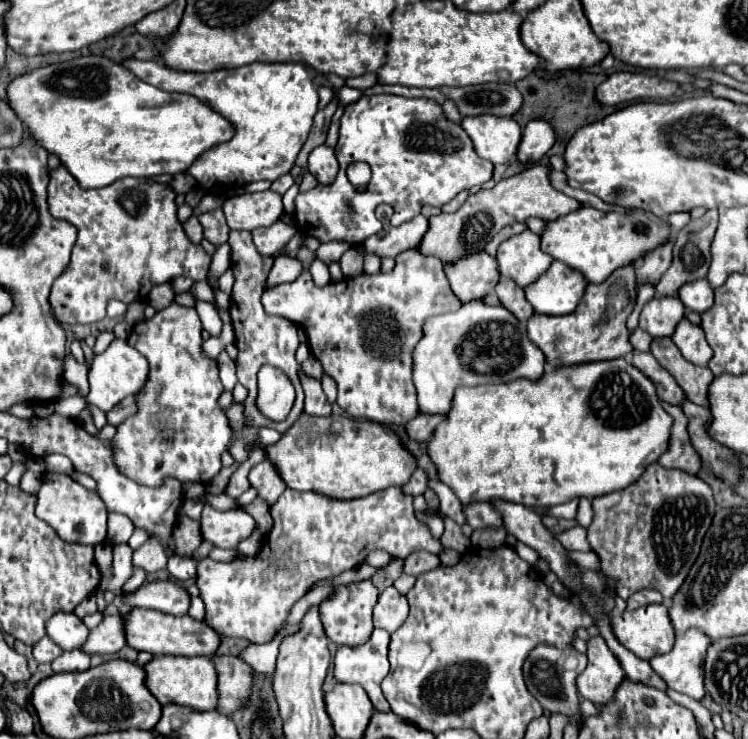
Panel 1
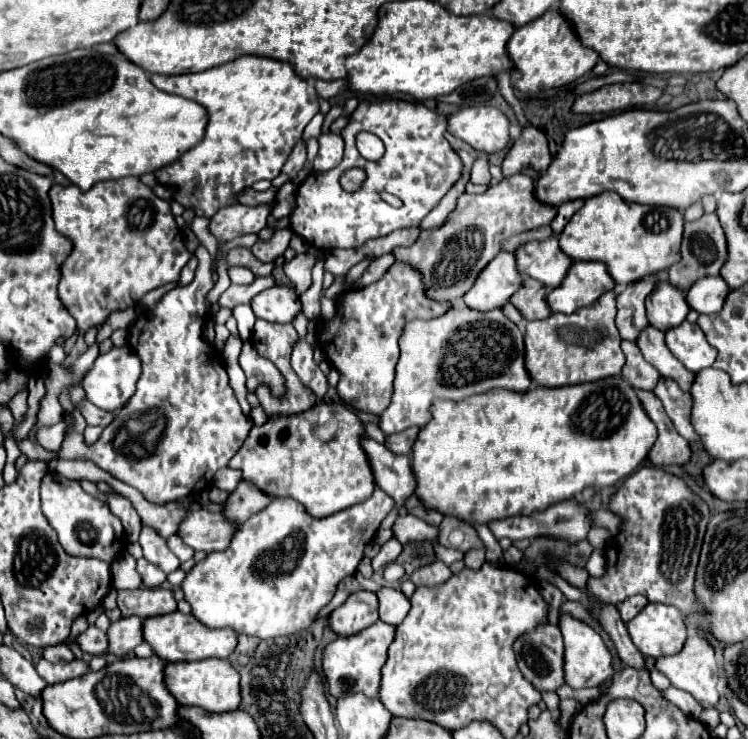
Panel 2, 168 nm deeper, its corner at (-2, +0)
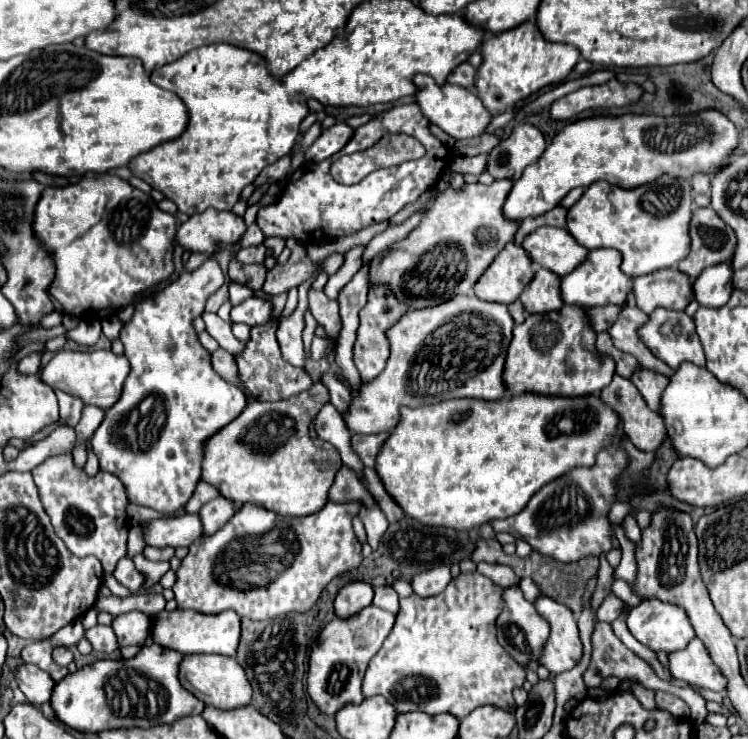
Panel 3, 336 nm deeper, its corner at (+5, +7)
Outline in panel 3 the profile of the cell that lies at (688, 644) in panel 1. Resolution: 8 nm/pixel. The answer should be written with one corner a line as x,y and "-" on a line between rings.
692,639
686,649
670,653
670,673
694,687
712,691
726,691
728,685
700,639

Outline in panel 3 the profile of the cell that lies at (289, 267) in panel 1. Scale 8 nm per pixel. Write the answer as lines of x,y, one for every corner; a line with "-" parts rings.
226,285
220,287
220,291
216,291
216,293
206,301
204,313
216,313
224,301
226,301

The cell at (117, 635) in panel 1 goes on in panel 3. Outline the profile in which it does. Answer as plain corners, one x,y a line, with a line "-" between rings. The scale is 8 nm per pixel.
132,611
132,613
120,615
118,619
112,621
112,627
118,637
120,647
124,647
124,645
140,645
142,647
150,641
152,617
148,617
148,623
146,623
146,617
148,615
142,615
140,611

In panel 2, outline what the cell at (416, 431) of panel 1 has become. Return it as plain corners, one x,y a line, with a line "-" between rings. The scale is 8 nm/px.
413,426
409,430
403,430
399,434
393,434
393,436
387,436
387,448
395,454
411,454
413,450
413,442
417,440
417,434
419,434
419,428

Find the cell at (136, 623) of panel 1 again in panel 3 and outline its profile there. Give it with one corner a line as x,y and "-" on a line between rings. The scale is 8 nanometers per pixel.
176,609
172,613
162,611
162,615
154,617
154,643
174,649
182,655
192,653
218,653
234,657
240,641
240,615
236,611
222,611
216,615
206,615
190,609

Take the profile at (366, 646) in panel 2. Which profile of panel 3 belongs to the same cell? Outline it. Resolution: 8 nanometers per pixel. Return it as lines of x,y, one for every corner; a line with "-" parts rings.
374,605
362,609
358,615
340,619
334,617
324,629
320,631
318,639
312,645
310,661
308,661
308,677
306,677
306,691
320,713
334,717
344,705
362,703
362,677
370,663
370,659
378,653
384,639
392,631
396,621
394,613
382,611

